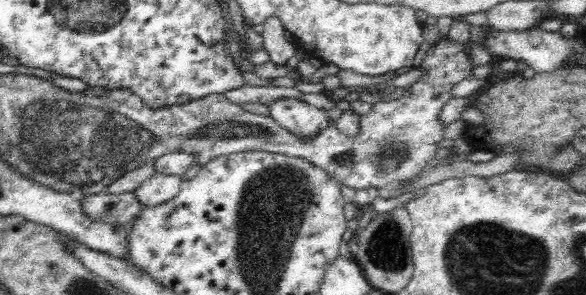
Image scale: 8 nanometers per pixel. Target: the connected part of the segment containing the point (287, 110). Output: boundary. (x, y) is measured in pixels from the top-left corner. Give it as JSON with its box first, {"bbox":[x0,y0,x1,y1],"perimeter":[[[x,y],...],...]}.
{"bbox":[263,98,328,139],"perimeter":[[[294,98],[266,101],[263,105],[268,108],[268,115],[280,125],[306,139],[316,135],[316,131],[324,127],[328,119],[324,110]]]}

